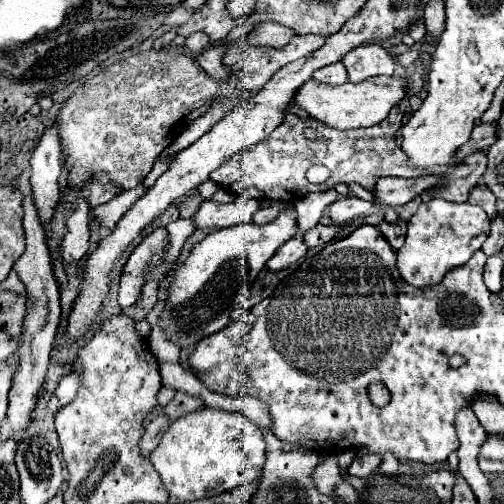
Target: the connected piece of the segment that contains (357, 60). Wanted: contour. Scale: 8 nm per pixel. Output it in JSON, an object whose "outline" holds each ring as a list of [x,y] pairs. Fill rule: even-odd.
{"outline":[[[378,43],[352,49],[348,55],[344,55],[342,63],[346,65],[348,79],[352,83],[362,83],[364,79],[378,75],[394,75],[396,69],[396,61]]]}

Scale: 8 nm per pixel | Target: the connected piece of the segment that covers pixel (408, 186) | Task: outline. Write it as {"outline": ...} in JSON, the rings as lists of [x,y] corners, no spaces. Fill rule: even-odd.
{"outline":[[[422,175],[416,179],[404,179],[404,177],[382,177],[376,183],[374,201],[386,203],[390,207],[398,207],[408,203],[410,199],[418,197],[422,191],[436,187],[442,181],[442,177],[436,175]]]}

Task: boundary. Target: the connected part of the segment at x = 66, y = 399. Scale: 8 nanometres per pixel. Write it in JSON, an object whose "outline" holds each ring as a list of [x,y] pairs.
{"outline":[[[72,371],[66,377],[62,377],[62,381],[56,389],[56,397],[60,399],[60,403],[70,403],[76,397],[78,389],[80,389],[80,373]]]}

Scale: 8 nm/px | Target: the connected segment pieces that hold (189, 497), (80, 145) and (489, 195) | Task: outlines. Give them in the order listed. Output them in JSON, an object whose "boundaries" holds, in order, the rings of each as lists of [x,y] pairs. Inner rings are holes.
{"boundaries":[[[[202,407],[170,423],[150,461],[174,501],[196,501],[220,495],[260,477],[266,443],[262,431],[242,413]]],[[[296,35],[284,49],[272,47],[250,47],[250,45],[232,45],[226,55],[224,63],[232,69],[228,81],[218,83],[206,75],[206,71],[188,55],[184,55],[182,47],[164,47],[160,51],[144,51],[134,57],[122,59],[110,65],[106,71],[98,73],[96,77],[88,79],[74,95],[62,103],[58,113],[58,131],[66,155],[66,169],[68,169],[68,183],[72,187],[84,187],[86,179],[94,173],[102,183],[118,183],[124,189],[136,187],[152,169],[154,159],[180,135],[196,117],[206,113],[216,99],[222,101],[226,97],[246,97],[248,93],[256,93],[264,87],[264,83],[286,63],[296,61],[324,43],[320,35]]],[[[476,185],[472,191],[470,191],[470,197],[468,197],[468,203],[472,205],[480,205],[488,217],[494,217],[498,211],[498,203],[496,203],[496,197],[492,191],[486,189],[486,185]]]]}

